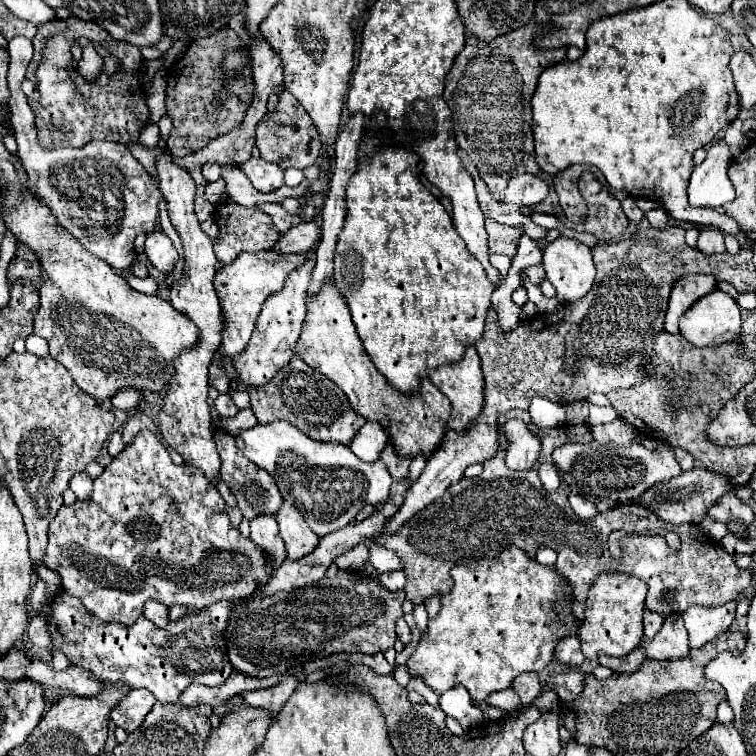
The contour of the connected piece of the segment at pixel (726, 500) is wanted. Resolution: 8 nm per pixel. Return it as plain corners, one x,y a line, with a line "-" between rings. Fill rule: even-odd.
726,493
722,495
710,509
707,515
710,515
715,521
722,521
727,523
731,520
742,521
746,525
750,525
754,521
754,513
752,509
742,503
734,493

